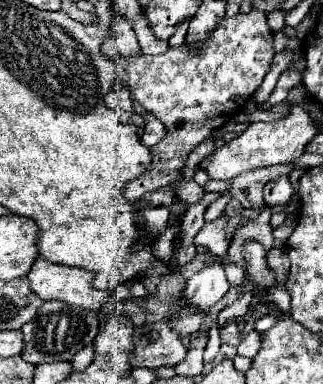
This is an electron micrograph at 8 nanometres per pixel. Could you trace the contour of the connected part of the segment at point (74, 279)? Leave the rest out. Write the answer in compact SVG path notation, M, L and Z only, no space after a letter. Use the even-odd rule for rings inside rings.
M42 256L36 258L32 270L28 272L26 276L30 280L30 288L36 296L40 296L44 302L48 300L60 300L60 302L66 302L70 306L80 306L80 308L88 308L88 310L100 310L108 298L110 298L110 292L108 290L96 290L92 288L92 278L94 274L88 272L88 270L82 270L82 268L72 268L72 266L60 266L60 264L52 264L48 260L44 260Z

